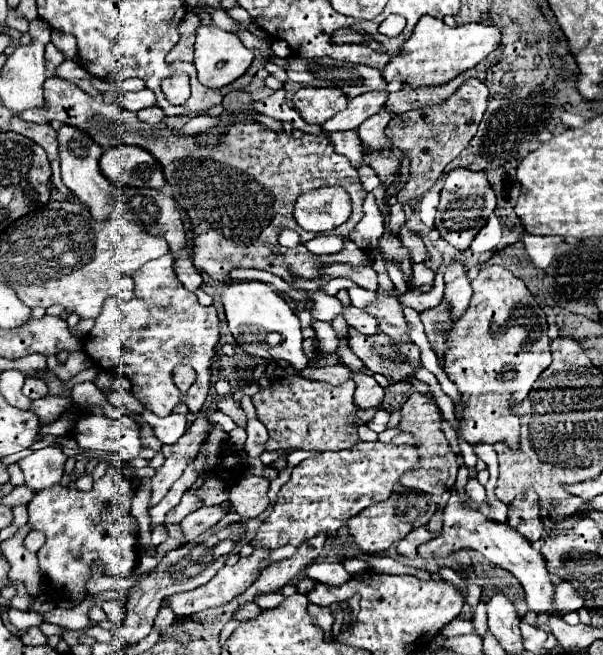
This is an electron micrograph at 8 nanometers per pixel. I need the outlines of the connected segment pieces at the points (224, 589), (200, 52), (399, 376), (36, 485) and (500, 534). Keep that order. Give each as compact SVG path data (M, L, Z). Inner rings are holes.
M254 549L250 557L240 557L240 561L234 565L234 567L224 567L220 569L220 573L216 573L216 577L212 577L212 581L208 581L206 585L202 587L196 587L196 589L190 589L190 591L184 591L184 593L176 593L172 597L166 597L164 599L164 605L168 605L178 617L188 617L192 613L198 613L198 611L204 611L204 609L210 609L210 607L220 607L228 601L232 601L234 597L238 597L240 593L244 593L248 589L248 585L252 585L252 581L256 579L254 571L258 567L258 563L268 555L270 551L268 549Z
M200 25L196 31L196 43L194 43L194 67L198 71L198 81L208 89L222 89L224 85L236 81L242 77L250 63L254 59L254 53L242 45L242 41L230 33L222 31L216 25Z
M350 329L348 345L368 371L380 373L394 383L408 381L422 367L420 349L414 343L394 343L390 337L368 337Z
M48 445L44 449L32 451L28 457L20 459L18 465L24 473L26 485L32 491L40 491L40 489L48 489L48 487L60 483L66 459L68 459L68 455L64 453L62 447Z
M452 489L452 497L444 511L444 529L442 529L440 537L428 541L428 545L422 545L418 551L424 559L430 559L430 557L440 559L440 557L452 555L458 549L480 551L490 563L510 571L522 583L528 609L534 611L536 615L540 615L540 613L558 615L556 607L552 603L554 601L554 583L548 575L542 555L538 551L534 551L532 545L518 531L514 531L508 523L494 523L494 521L484 519L484 515L480 511L474 511L468 503L462 503L458 493Z

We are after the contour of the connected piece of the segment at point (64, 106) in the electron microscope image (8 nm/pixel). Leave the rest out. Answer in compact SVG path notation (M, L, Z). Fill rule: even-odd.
M50 77L44 83L44 97L46 105L42 109L28 109L20 113L20 117L32 123L58 121L62 125L72 125L88 133L104 149L134 145L152 153L152 157L164 169L166 183L176 187L176 193L172 193L176 205L192 223L192 263L202 273L224 281L228 279L230 269L252 267L270 271L282 277L286 283L294 283L296 279L292 273L302 279L320 279L318 271L322 265L368 265L368 251L362 251L348 241L350 231L364 217L362 203L366 191L360 185L358 171L352 169L346 157L334 153L326 135L304 135L294 139L286 135L286 131L272 131L252 119L240 119L230 125L216 147L206 147L200 145L194 135L182 135L176 129L168 129L164 123L148 125L140 121L136 113L130 113L116 103L96 101L80 87L60 77ZM330 185L342 185L350 193L352 215L344 225L330 231L332 235L344 239L342 251L324 257L308 251L306 241L314 239L318 233L298 227L292 211L298 195ZM286 227L298 231L302 239L296 249L278 245L278 233Z

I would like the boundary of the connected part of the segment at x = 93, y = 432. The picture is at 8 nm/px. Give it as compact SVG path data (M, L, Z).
M87 413L74 427L74 441L82 449L98 449L114 455L126 455L134 459L140 453L140 431L130 415L111 419L105 415Z

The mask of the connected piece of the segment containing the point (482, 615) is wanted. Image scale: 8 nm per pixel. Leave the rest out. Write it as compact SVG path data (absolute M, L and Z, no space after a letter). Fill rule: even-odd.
M481 599L478 606L475 609L475 615L472 620L476 634L484 638L488 632L487 625L487 613L486 613L486 602L484 599Z

